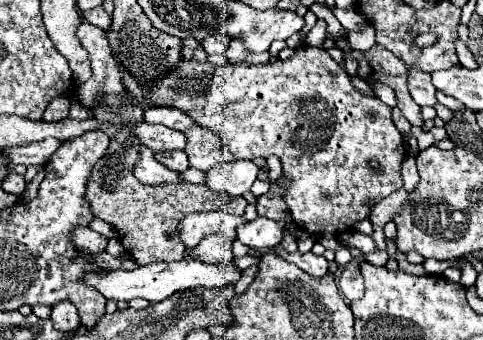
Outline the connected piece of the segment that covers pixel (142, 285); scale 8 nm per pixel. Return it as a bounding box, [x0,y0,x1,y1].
[84,260,240,302]

